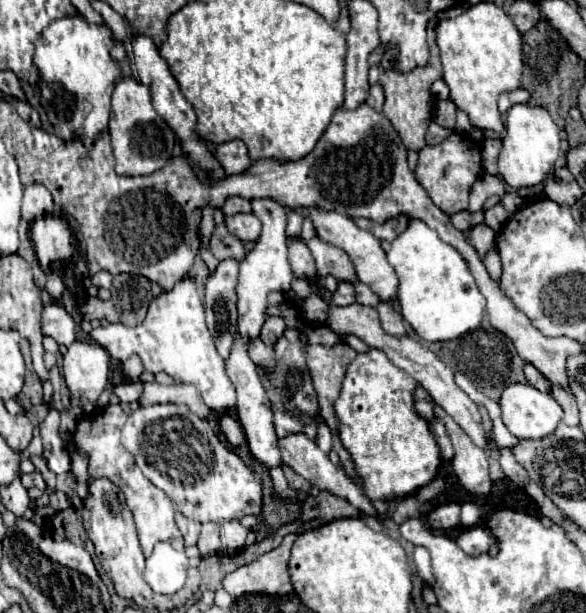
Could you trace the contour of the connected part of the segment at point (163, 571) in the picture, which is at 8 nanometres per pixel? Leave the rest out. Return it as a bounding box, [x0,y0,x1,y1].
[144,542,188,594]

